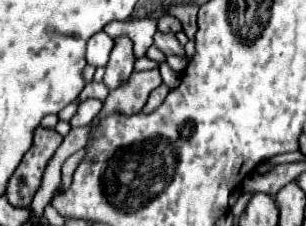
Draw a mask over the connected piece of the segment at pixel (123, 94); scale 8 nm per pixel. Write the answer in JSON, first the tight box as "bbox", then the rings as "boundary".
{"bbox":[91,69,161,125],"boundary":[[[151,69],[151,71],[141,71],[141,73],[133,73],[129,77],[129,81],[125,81],[119,89],[113,89],[103,105],[103,111],[93,119],[91,125],[95,125],[101,117],[113,113],[113,111],[121,111],[121,113],[139,113],[145,103],[147,97],[153,89],[157,89],[161,85],[161,77],[159,77],[159,69]]]}

